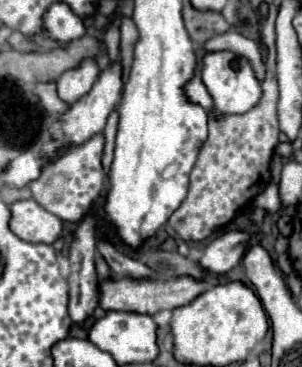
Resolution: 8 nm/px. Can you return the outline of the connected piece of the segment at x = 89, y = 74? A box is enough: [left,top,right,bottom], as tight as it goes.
[56,60,98,104]

